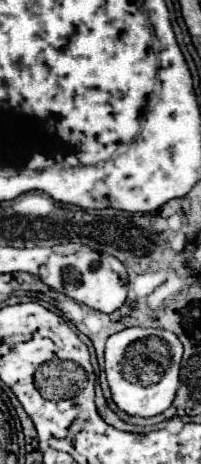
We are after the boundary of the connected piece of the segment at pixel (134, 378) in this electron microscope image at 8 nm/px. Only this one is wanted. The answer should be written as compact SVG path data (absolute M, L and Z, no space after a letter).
M129 327L111 335L105 347L105 373L117 407L139 417L153 417L169 409L179 389L181 357L179 337L165 329Z

